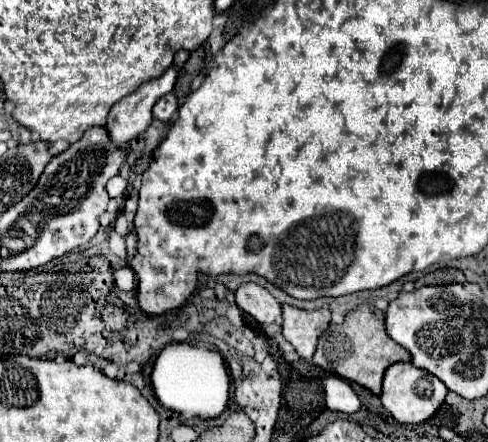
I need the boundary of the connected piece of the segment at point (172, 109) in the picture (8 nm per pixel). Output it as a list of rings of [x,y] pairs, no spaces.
[[[167,93],[153,107],[153,117],[161,119],[165,123],[169,123],[175,113],[177,113],[177,97],[175,97],[175,93]]]

